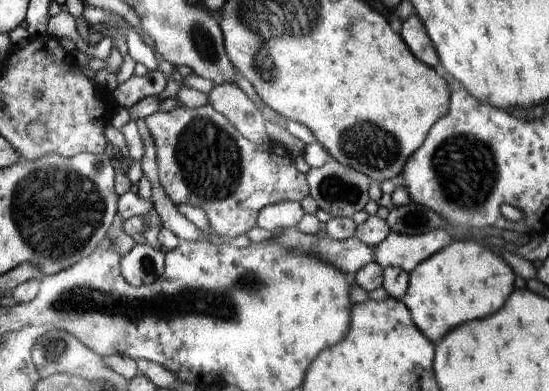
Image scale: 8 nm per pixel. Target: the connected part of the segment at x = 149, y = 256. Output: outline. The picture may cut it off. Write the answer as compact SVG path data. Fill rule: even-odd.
M138 239L136 245L120 258L120 273L134 287L150 285L164 271L166 254Z

